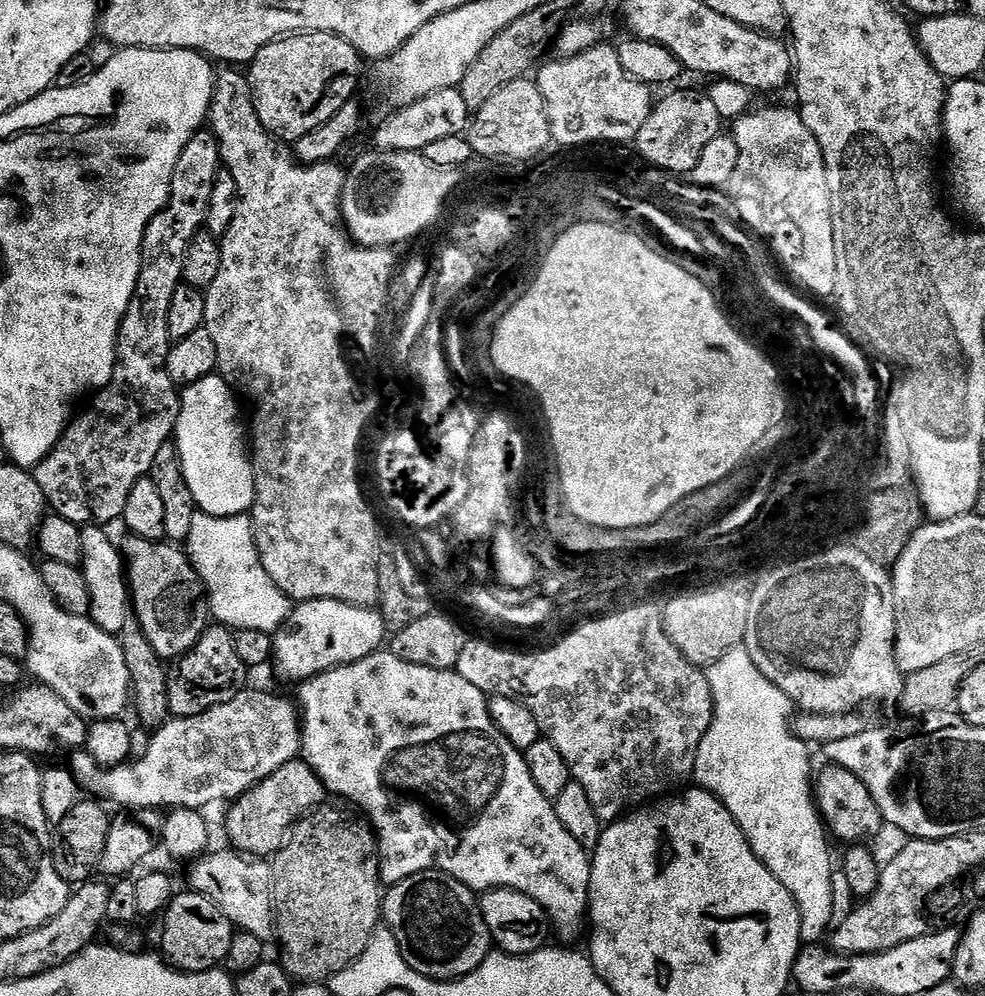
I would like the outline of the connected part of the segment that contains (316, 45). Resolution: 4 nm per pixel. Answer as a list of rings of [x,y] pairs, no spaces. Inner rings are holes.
[[[301,32],[270,42],[258,50],[246,68],[248,85],[254,98],[254,110],[262,126],[266,126],[268,133],[276,139],[285,142],[298,141],[310,134],[310,130],[318,130],[318,126],[330,122],[330,118],[334,118],[334,114],[338,114],[338,110],[342,110],[342,106],[346,106],[355,97],[352,95],[360,84],[360,63],[362,57],[354,50],[354,46],[333,32]]]

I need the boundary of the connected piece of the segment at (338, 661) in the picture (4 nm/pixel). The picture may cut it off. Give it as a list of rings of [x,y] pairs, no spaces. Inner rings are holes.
[[[305,600],[297,603],[288,613],[288,621],[275,632],[272,638],[272,660],[276,672],[284,680],[303,682],[320,672],[341,668],[343,664],[353,664],[362,658],[381,651],[386,623],[375,607],[359,608],[353,604],[343,604],[337,600]]]

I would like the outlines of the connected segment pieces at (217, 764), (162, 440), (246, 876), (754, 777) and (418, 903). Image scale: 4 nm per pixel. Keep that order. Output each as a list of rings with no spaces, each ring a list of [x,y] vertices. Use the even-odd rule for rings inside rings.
[[[245,690],[238,693],[230,702],[214,706],[202,714],[177,716],[161,724],[151,737],[149,750],[139,759],[105,767],[87,750],[77,750],[71,753],[70,771],[85,793],[103,798],[105,801],[113,800],[114,803],[121,804],[124,807],[121,809],[124,810],[136,810],[132,808],[204,810],[207,809],[207,804],[216,804],[219,800],[231,802],[244,792],[249,792],[274,770],[286,766],[286,762],[295,760],[301,755],[302,716],[297,705],[293,704],[280,696],[271,696],[268,692]]]
[[[201,130],[196,132],[190,138],[190,142],[186,142],[186,150],[182,150],[182,154],[178,158],[178,166],[174,166],[174,174],[172,175],[172,195],[169,196],[164,209],[158,213],[153,220],[148,224],[147,230],[144,232],[144,245],[140,247],[142,250],[142,266],[140,268],[140,277],[136,283],[136,293],[132,299],[132,304],[126,310],[126,314],[122,318],[122,326],[120,333],[116,339],[116,369],[112,375],[110,385],[110,393],[120,404],[125,404],[124,412],[120,412],[117,416],[80,416],[69,423],[64,429],[64,433],[60,436],[60,441],[50,450],[50,454],[46,454],[46,458],[42,458],[42,462],[37,464],[34,469],[34,475],[38,486],[42,486],[42,494],[46,501],[47,507],[53,513],[62,518],[66,518],[70,522],[85,526],[85,525],[101,525],[109,526],[121,519],[126,510],[126,498],[130,498],[130,490],[134,486],[134,482],[145,479],[149,475],[151,467],[154,466],[155,455],[158,450],[162,449],[164,444],[169,443],[173,439],[176,430],[176,419],[180,413],[180,398],[181,393],[178,391],[178,386],[170,378],[170,374],[166,370],[166,358],[168,357],[168,349],[170,341],[168,338],[168,327],[166,326],[166,317],[170,315],[170,302],[174,298],[174,290],[178,290],[178,286],[184,279],[182,274],[182,262],[184,261],[184,250],[188,247],[188,243],[192,241],[192,237],[196,235],[198,229],[208,219],[208,203],[210,202],[210,194],[214,194],[214,182],[216,176],[220,172],[222,161],[220,159],[220,143],[216,141],[216,135],[211,130]]]
[[[235,850],[227,851],[205,854],[191,865],[193,868],[188,872],[191,891],[211,898],[239,931],[254,934],[265,942],[271,941],[274,936],[271,867],[264,862],[253,862]]]
[[[741,646],[722,654],[713,664],[707,665],[716,713],[712,716],[710,730],[702,738],[696,755],[694,780],[705,792],[721,800],[726,810],[738,822],[742,834],[750,842],[752,853],[790,890],[800,911],[800,938],[805,945],[816,946],[829,935],[833,927],[832,911],[836,908],[836,896],[832,893],[832,856],[828,853],[829,833],[814,803],[814,771],[808,757],[809,745],[799,740],[794,731],[794,705],[792,699],[750,658],[747,648]]]
[[[439,870],[419,872],[391,885],[382,896],[382,920],[392,931],[394,938],[398,938],[402,958],[406,958],[406,962],[410,962],[410,966],[418,970],[418,974],[429,976],[432,980],[458,980],[478,970],[478,966],[482,966],[482,962],[494,948],[492,935],[490,930],[486,930],[486,922],[482,918],[477,893],[450,874]]]

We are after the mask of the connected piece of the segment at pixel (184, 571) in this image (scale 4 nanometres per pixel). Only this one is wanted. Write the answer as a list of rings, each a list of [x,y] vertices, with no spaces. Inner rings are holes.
[[[134,535],[127,539],[122,544],[122,557],[126,565],[131,611],[160,658],[164,662],[175,662],[198,643],[210,623],[204,581],[175,543],[143,540]]]

